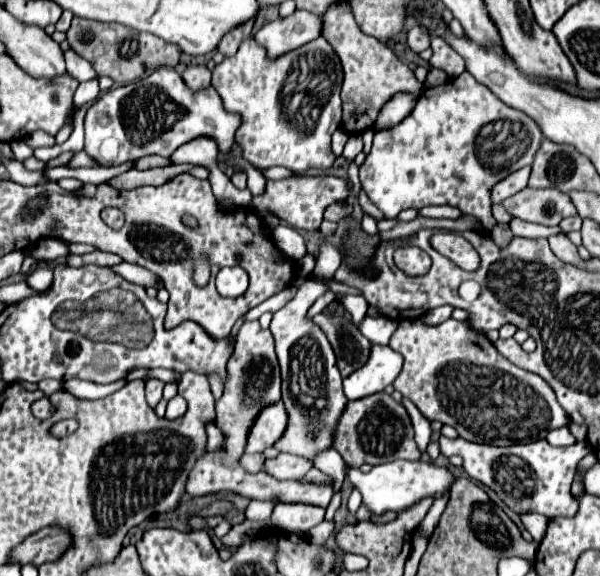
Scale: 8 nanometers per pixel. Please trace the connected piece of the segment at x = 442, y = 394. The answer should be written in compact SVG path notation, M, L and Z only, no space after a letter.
M405 319L391 335L389 347L399 351L405 357L403 371L393 381L395 391L411 399L429 421L437 419L441 423L455 427L457 433L463 435L463 439L467 441L501 445L501 447L515 445L515 443L531 443L547 437L551 429L557 429L569 423L567 413L557 403L555 391L551 391L549 383L535 373L515 367L509 359L505 359L495 349L495 345L487 339L487 335L483 335L481 331L475 331L467 321L447 319L441 325L429 327L429 325L423 325L423 321L419 319L411 319L411 321Z

